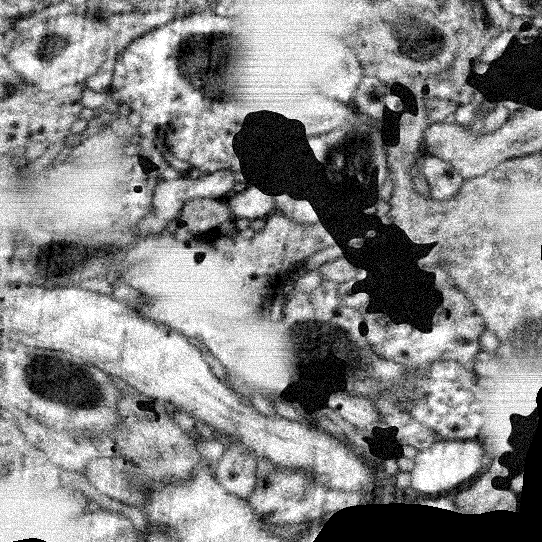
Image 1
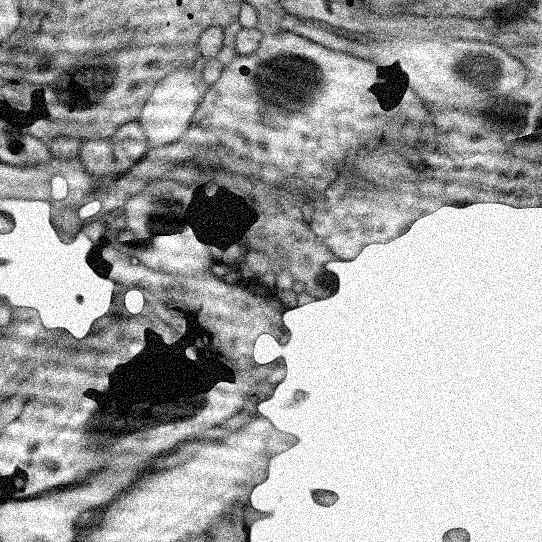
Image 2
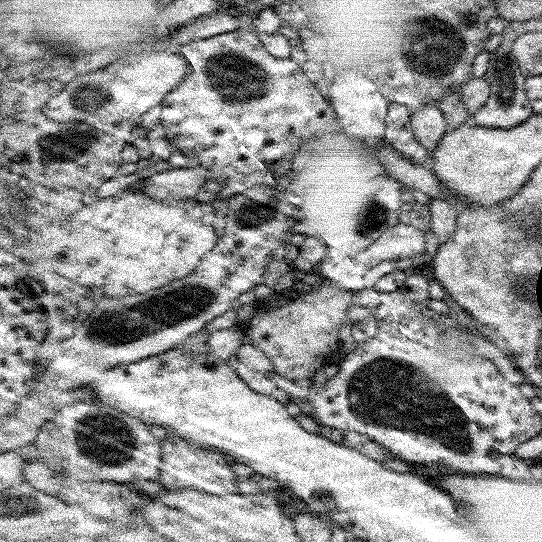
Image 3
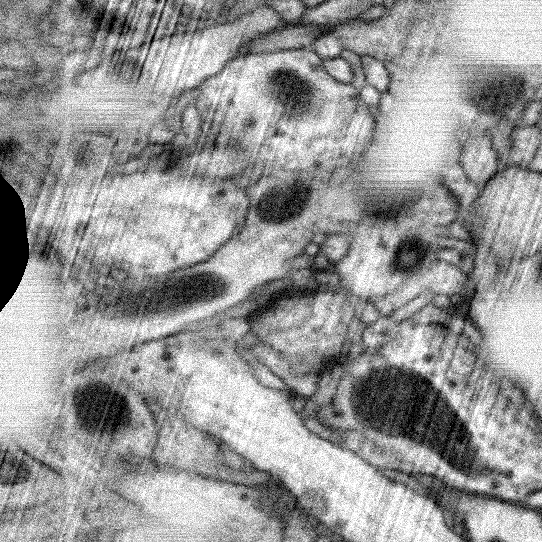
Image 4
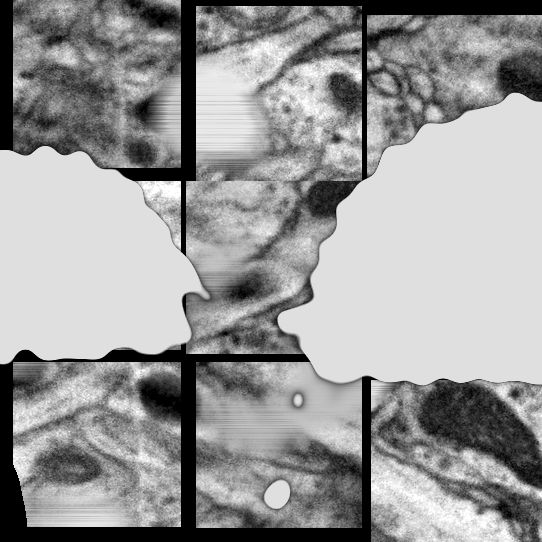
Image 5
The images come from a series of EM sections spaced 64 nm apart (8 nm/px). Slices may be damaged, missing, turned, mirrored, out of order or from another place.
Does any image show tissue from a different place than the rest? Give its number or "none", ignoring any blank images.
none

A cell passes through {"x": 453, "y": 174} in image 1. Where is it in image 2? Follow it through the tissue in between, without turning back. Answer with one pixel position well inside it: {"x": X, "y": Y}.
{"x": 288, "y": 112}

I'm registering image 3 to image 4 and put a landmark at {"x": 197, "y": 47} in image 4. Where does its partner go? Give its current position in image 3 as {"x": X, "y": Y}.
{"x": 156, "y": 63}

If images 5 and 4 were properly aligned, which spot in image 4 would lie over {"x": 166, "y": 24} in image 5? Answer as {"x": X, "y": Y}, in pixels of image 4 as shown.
{"x": 116, "y": 30}

